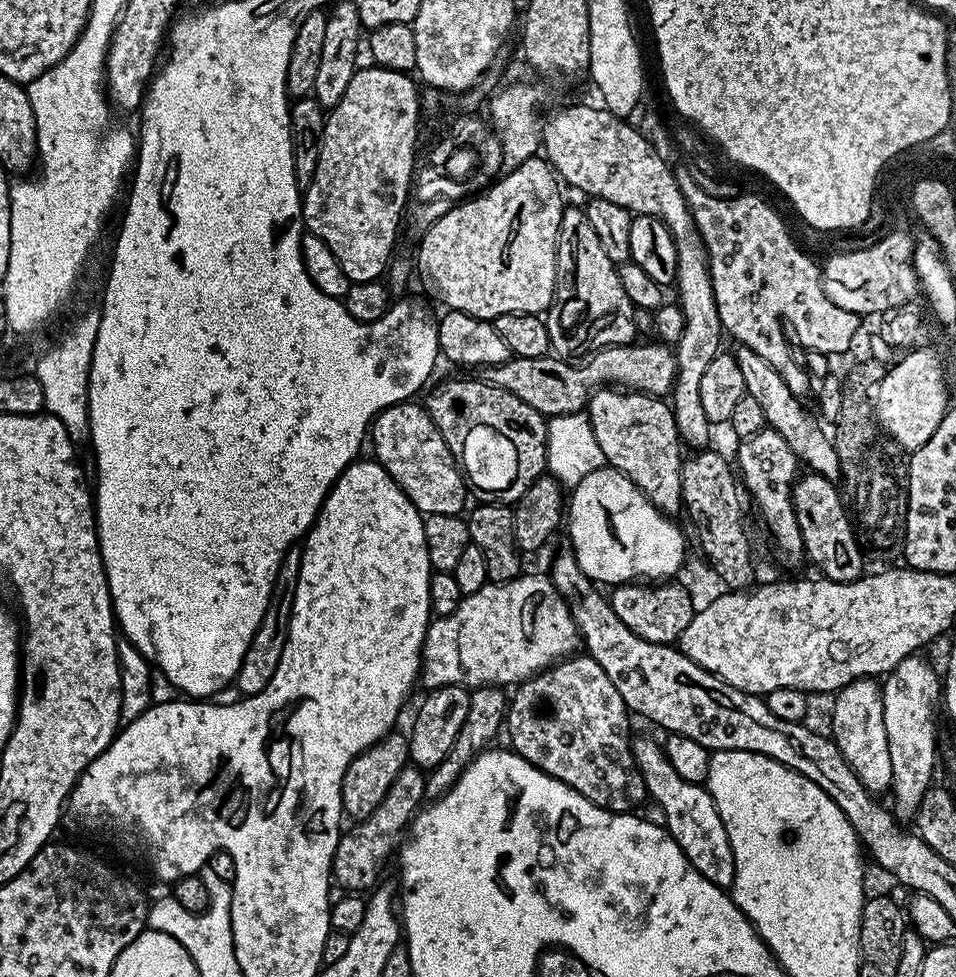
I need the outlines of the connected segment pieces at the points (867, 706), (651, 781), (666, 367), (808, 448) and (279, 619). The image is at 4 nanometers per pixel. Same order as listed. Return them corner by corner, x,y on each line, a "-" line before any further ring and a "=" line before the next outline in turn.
865,678
851,680
844,688
835,693
832,704
832,729
830,735
835,740
838,750
842,750
842,758
850,762
854,774
862,782
862,786
873,794
887,793
892,787
890,774
890,742
886,742
886,718
882,718
882,688
875,679
=
632,740
632,753
644,779
644,786
649,797
656,799
658,807
664,811
662,817
669,834
678,842
680,849
686,854
690,866
702,874
702,878
710,878
718,887
728,890
734,882
734,850
728,841
726,826
722,826
722,818
718,814
718,806
714,798
702,784
691,784
686,778
675,773
674,766
666,758
663,747
652,740
=
664,342
640,343
615,344
612,348
602,348
587,361
589,364
585,368
576,368
580,366
552,354
538,358
512,356
506,362
485,367
482,376
485,381
496,384
502,390
513,392
528,406
540,411
545,418
585,411
593,392
601,386
645,392
657,398
667,397
676,384
675,351
=
743,346
737,347
734,352
738,368
742,370
742,382
747,396
755,398
762,405
762,414
766,414
768,419
767,427
772,428
779,433
782,438
786,438
786,442
794,454
801,461
804,460
809,464
811,471
817,476
825,476
827,480
833,482
841,479
840,475
840,459
836,453
836,446
831,435
828,436
823,432
821,421
815,415
812,416
804,409
804,400
790,390
790,386
786,386
786,382
782,378
782,374
778,374
778,370
774,370
774,366
770,366
770,362
766,362
766,358
761,358
758,354
754,354
754,350
=
293,546
288,549
288,553
284,556
284,561
280,564
280,569
276,575
276,584
272,587
272,600
269,602
266,614
262,618
262,622
258,626
258,630
242,658
242,666
238,670
234,681
234,688
240,691
237,693
241,697
253,696
262,690
266,690
270,678
274,678
274,670
278,670
278,662
282,658
282,650
286,646
286,638
288,637
292,599
296,593
298,578
300,577
301,555
301,549

